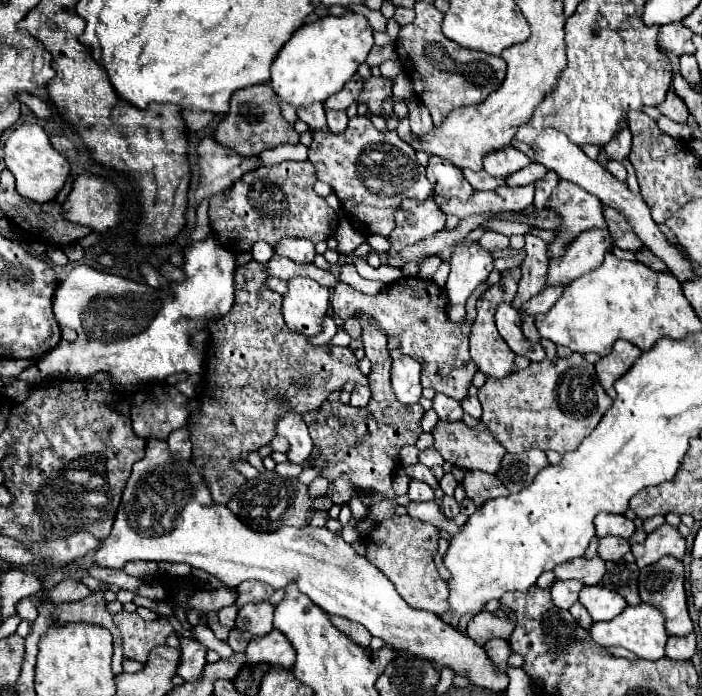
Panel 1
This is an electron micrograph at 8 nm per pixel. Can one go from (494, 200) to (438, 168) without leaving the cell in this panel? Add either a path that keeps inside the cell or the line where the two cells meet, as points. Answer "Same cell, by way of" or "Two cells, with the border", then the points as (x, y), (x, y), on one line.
Two cells, with the border (449, 199), (457, 198), (461, 201), (467, 201), (467, 199), (470, 199), (476, 193), (476, 191)

